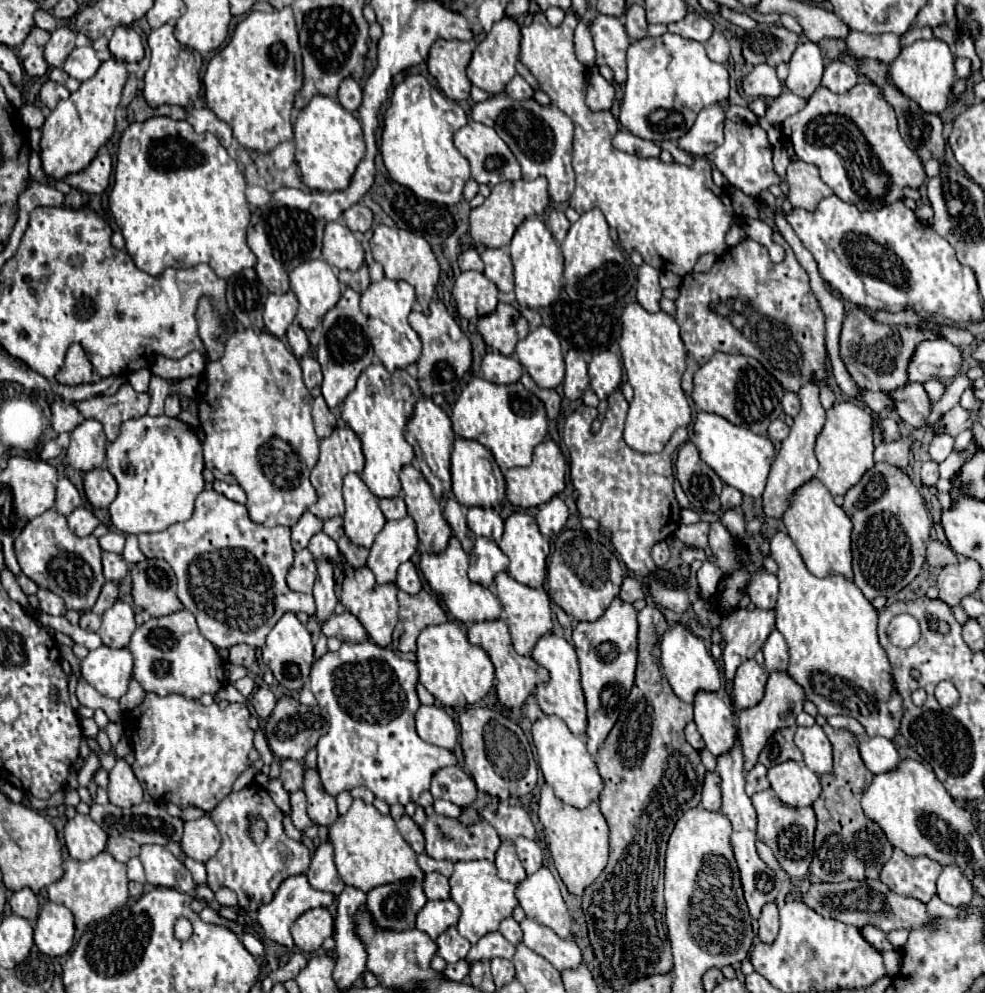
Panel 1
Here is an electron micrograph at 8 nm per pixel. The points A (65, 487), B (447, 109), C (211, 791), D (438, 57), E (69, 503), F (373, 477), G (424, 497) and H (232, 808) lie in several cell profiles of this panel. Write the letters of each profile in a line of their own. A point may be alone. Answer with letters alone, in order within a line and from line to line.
A E
B
C
D
F
G
H

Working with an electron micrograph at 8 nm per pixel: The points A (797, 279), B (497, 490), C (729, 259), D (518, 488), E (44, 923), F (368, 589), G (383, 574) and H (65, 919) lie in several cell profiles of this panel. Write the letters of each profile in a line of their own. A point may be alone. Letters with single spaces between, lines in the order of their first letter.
A C
B
D
E H
F
G

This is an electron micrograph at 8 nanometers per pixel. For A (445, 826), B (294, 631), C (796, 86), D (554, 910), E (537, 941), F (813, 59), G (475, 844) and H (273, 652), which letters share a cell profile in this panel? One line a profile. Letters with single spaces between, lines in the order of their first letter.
A G
B H
C F
D
E

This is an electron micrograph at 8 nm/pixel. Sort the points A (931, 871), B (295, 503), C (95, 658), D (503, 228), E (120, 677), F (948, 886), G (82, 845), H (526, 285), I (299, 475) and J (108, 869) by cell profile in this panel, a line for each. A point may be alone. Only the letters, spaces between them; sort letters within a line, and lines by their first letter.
A
B I
C E
D
F
G
H
J

